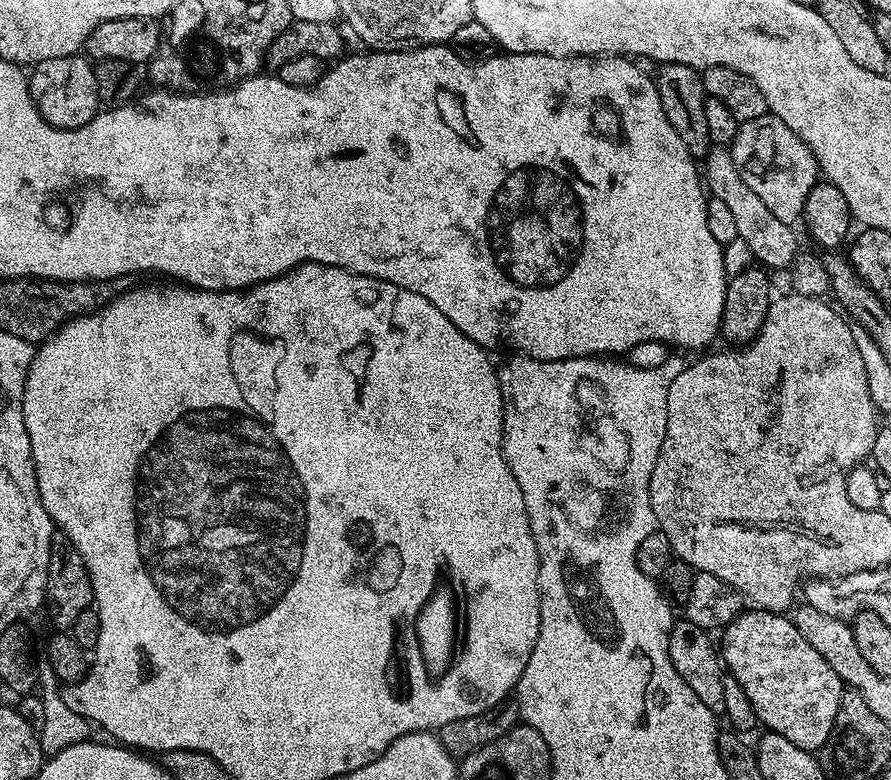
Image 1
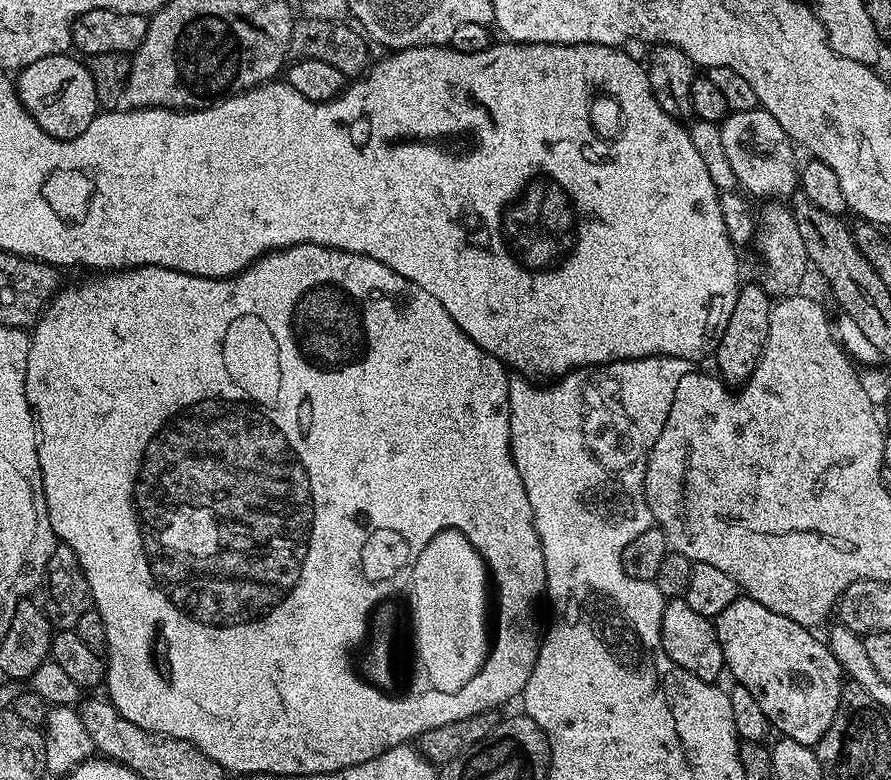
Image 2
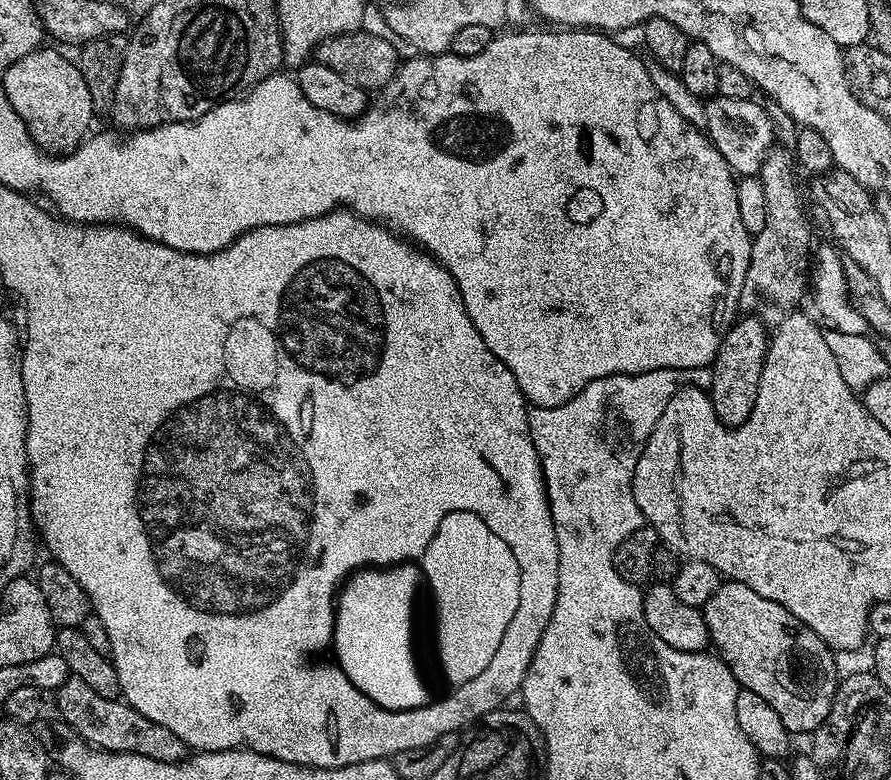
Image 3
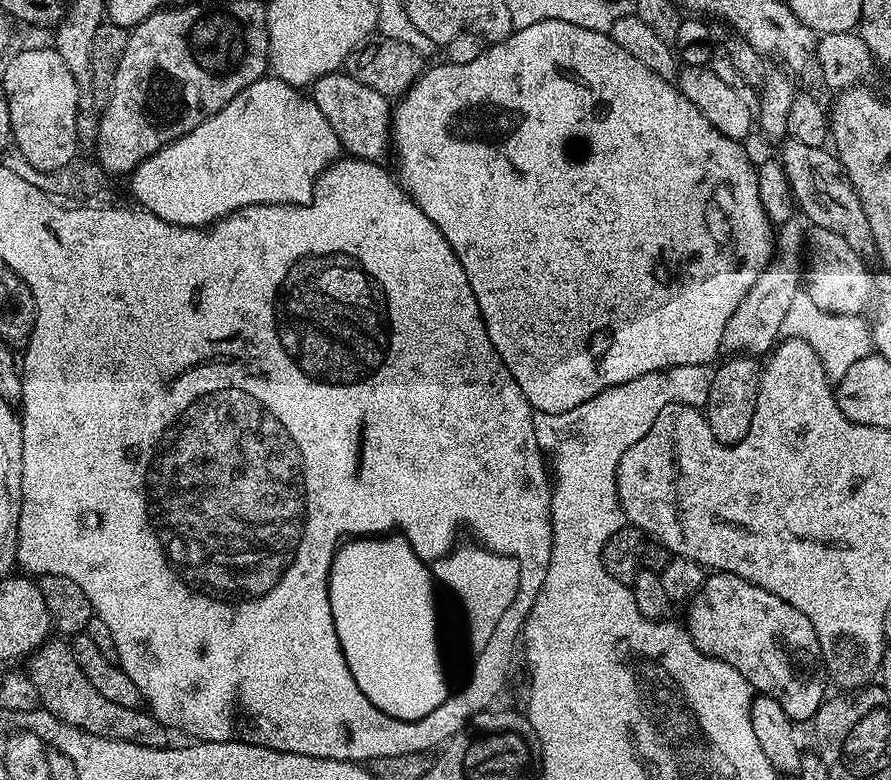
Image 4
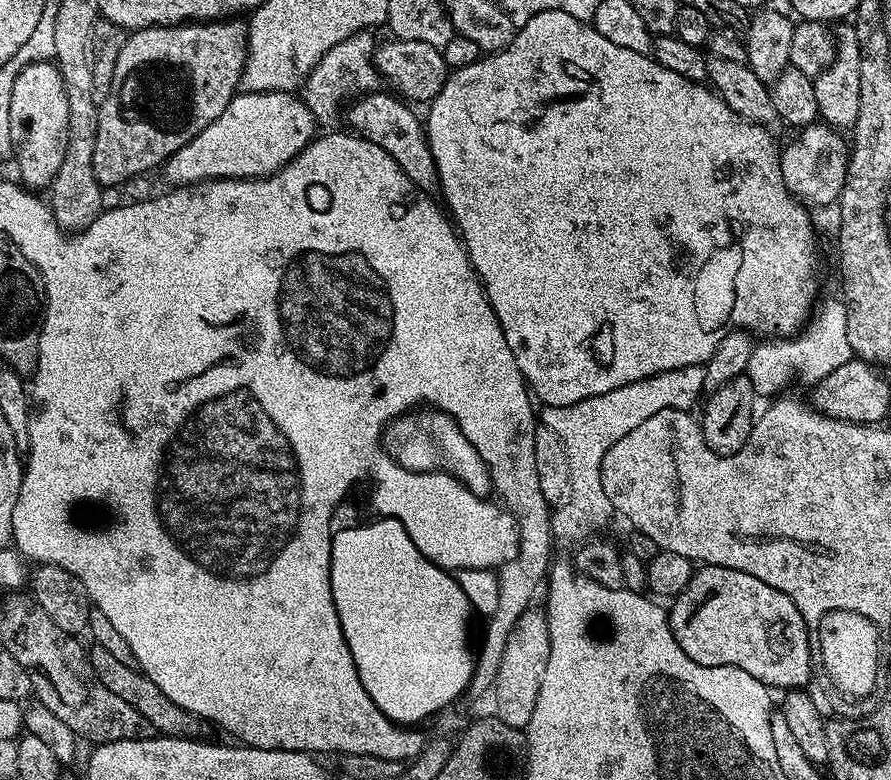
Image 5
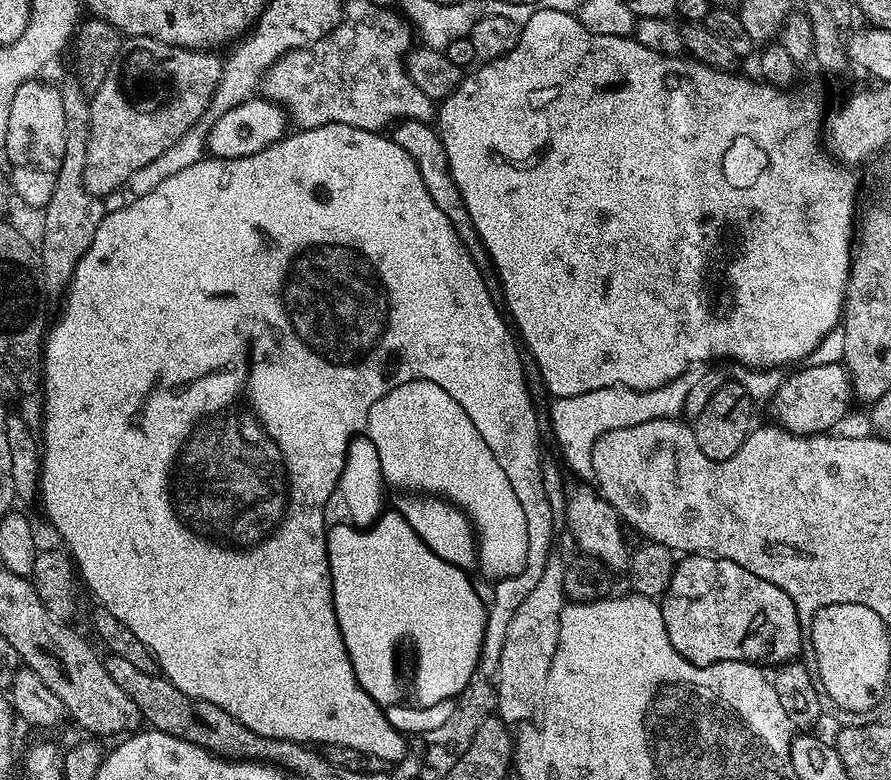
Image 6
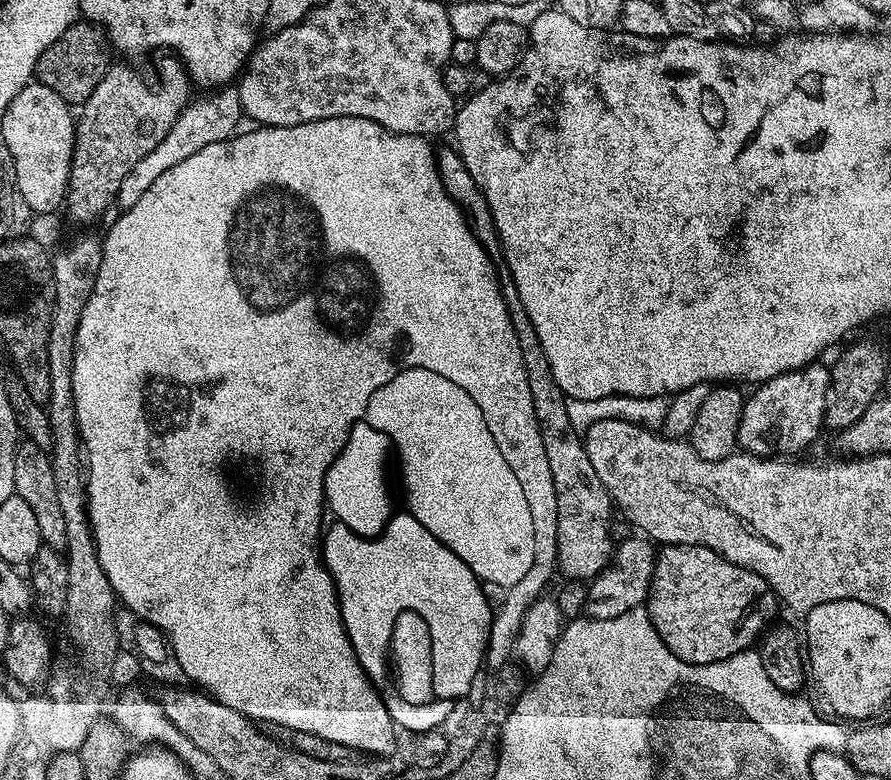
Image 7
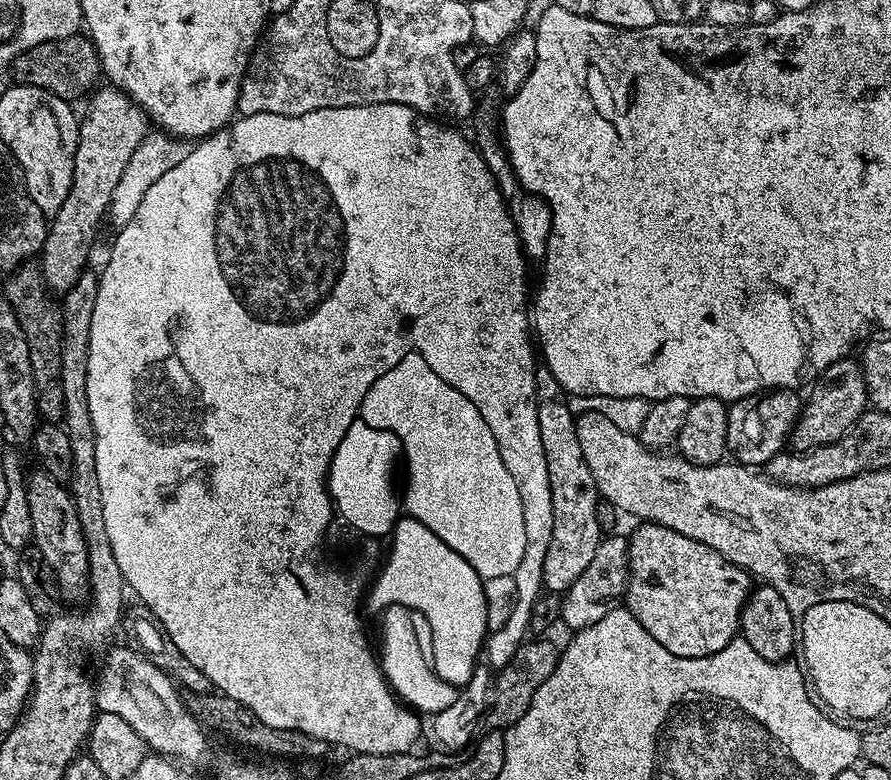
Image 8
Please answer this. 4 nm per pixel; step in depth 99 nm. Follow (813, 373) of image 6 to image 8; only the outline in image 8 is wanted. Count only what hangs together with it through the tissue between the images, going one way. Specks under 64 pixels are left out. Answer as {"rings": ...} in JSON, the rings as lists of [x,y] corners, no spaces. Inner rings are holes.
{"rings":[[[769,390],[763,394],[733,400],[728,404],[726,442],[728,443],[728,452],[735,463],[745,466],[764,466],[767,465],[770,458],[774,458],[779,452],[785,451],[792,434],[792,427],[796,424],[802,407],[801,397],[798,398],[796,395],[797,393],[792,390]]]}

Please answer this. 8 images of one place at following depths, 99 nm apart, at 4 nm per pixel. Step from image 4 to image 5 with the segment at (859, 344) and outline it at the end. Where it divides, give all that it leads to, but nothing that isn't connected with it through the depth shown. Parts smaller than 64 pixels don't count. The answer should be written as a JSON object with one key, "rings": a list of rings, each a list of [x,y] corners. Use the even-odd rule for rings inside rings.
{"rings":[[[836,298],[826,303],[820,310],[819,308],[811,315],[805,325],[804,331],[797,335],[792,341],[792,349],[789,341],[786,340],[766,340],[753,347],[750,362],[747,363],[747,376],[752,389],[755,390],[757,397],[767,398],[779,395],[782,389],[792,376],[794,364],[792,356],[798,358],[799,362],[813,375],[815,379],[825,377],[826,374],[838,370],[839,366],[844,366],[846,362],[853,359],[852,347],[846,327],[848,317],[847,305],[841,299]]]}

